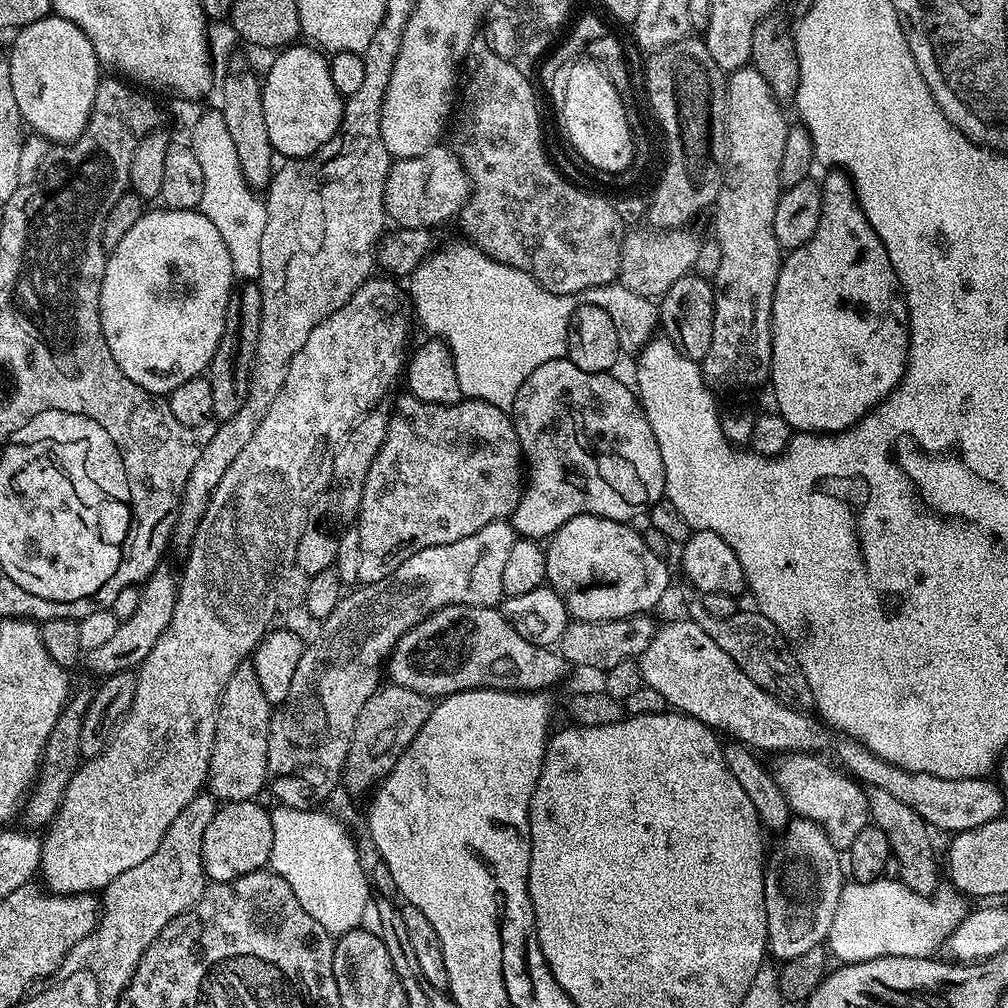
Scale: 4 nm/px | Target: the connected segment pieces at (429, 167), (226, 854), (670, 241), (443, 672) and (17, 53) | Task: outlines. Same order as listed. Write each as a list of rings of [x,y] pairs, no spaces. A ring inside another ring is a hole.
[[[448,146],[426,150],[421,156],[396,160],[384,187],[384,210],[389,221],[401,228],[435,229],[435,224],[457,215],[468,201],[470,185],[466,170]]]
[[[253,799],[221,803],[214,818],[210,818],[210,826],[206,826],[206,834],[202,838],[205,877],[225,884],[251,872],[259,872],[271,861],[273,846],[274,830],[269,809],[256,805]]]
[[[690,230],[629,231],[620,247],[619,283],[638,295],[659,298],[678,278],[689,275],[696,267],[696,259],[702,243]]]
[[[451,604],[424,617],[410,632],[402,634],[386,657],[386,676],[406,690],[416,690],[429,698],[443,698],[475,688],[493,688],[503,692],[544,692],[552,690],[556,683],[570,671],[570,665],[559,651],[551,647],[534,646],[526,642],[510,622],[501,614],[499,607],[462,606]]]
[[[55,14],[26,25],[14,37],[16,41],[12,44],[12,53],[7,53],[6,59],[10,66],[10,86],[14,86],[14,99],[18,101],[21,121],[35,135],[43,136],[53,145],[71,143],[86,126],[94,94],[102,79],[102,69],[94,54],[94,46],[90,46],[90,38],[86,38],[86,34],[82,34],[74,22],[66,22],[66,18]]]

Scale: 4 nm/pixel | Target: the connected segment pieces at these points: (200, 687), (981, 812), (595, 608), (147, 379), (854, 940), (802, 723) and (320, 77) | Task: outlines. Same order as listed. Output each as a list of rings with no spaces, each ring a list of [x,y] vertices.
[[[369,278],[365,284],[358,286],[358,290],[354,290],[354,294],[350,298],[350,302],[346,302],[346,306],[334,310],[334,314],[330,314],[330,318],[318,322],[318,326],[314,326],[314,330],[310,330],[310,338],[306,338],[306,346],[302,346],[302,350],[298,354],[294,354],[294,358],[286,370],[286,380],[282,382],[282,388],[278,390],[278,396],[271,403],[270,410],[266,410],[266,418],[262,418],[258,430],[254,430],[254,438],[250,438],[246,450],[242,450],[238,454],[238,458],[234,458],[234,462],[230,462],[230,470],[226,470],[226,474],[222,474],[222,482],[218,482],[218,486],[213,490],[206,514],[202,518],[191,544],[186,549],[188,561],[184,564],[184,573],[181,571],[178,576],[178,591],[174,602],[174,614],[170,618],[170,626],[166,626],[166,630],[162,630],[162,638],[158,638],[158,642],[154,642],[154,650],[150,650],[150,654],[146,654],[146,658],[140,663],[140,667],[135,673],[136,689],[132,699],[132,708],[124,715],[124,719],[120,721],[120,725],[112,733],[112,741],[104,747],[102,754],[98,754],[92,760],[84,760],[77,768],[75,774],[70,778],[70,786],[66,786],[66,794],[62,798],[60,809],[56,812],[51,823],[47,825],[48,837],[45,835],[40,845],[40,867],[38,869],[39,875],[41,877],[44,875],[45,881],[43,880],[43,883],[46,885],[47,891],[65,894],[70,892],[99,893],[107,888],[110,882],[114,882],[114,878],[118,878],[118,874],[126,874],[126,870],[131,870],[132,867],[146,862],[146,858],[150,858],[150,854],[154,854],[154,850],[158,850],[158,842],[162,842],[162,838],[166,834],[166,830],[170,830],[174,818],[178,818],[178,814],[182,814],[182,810],[186,810],[186,806],[190,806],[190,802],[195,796],[201,795],[208,779],[210,754],[214,750],[214,742],[216,741],[216,714],[220,710],[220,695],[224,692],[226,682],[230,682],[234,670],[238,670],[238,666],[252,656],[256,645],[269,631],[272,615],[278,612],[276,582],[284,569],[293,567],[298,550],[298,538],[309,523],[308,507],[323,494],[324,487],[327,489],[331,485],[332,459],[336,453],[336,447],[339,446],[341,438],[355,426],[360,417],[365,416],[369,410],[377,407],[383,401],[380,399],[387,394],[388,387],[396,380],[396,375],[399,372],[401,375],[405,371],[406,351],[404,352],[404,347],[408,344],[410,304],[406,299],[405,289],[401,285],[399,288],[396,285],[399,283],[395,279],[376,279]]]
[[[851,738],[841,739],[839,763],[849,776],[868,788],[886,790],[886,794],[894,794],[898,802],[906,802],[910,810],[914,810],[933,829],[941,828],[947,834],[972,830],[991,820],[1005,815],[1005,789],[991,779],[971,776],[970,778],[938,778],[925,772],[907,772],[874,754],[864,744]]]
[[[601,516],[570,518],[546,544],[546,581],[566,606],[572,620],[617,620],[627,616],[651,613],[652,607],[664,596],[668,588],[668,568],[665,557],[654,554],[646,546],[643,535],[632,529],[631,523]]]
[[[156,206],[156,209],[145,211],[143,216],[134,222],[126,233],[126,238],[114,246],[114,250],[107,253],[104,262],[104,277],[102,278],[102,290],[100,291],[100,325],[102,334],[106,338],[106,346],[110,346],[110,354],[118,366],[122,366],[122,374],[130,378],[138,386],[142,386],[153,394],[167,394],[173,392],[182,382],[190,382],[190,378],[201,375],[207,369],[208,363],[214,358],[214,350],[218,350],[218,342],[222,338],[222,330],[226,322],[226,306],[234,287],[234,273],[230,262],[230,250],[226,250],[226,242],[222,242],[222,234],[218,234],[214,222],[206,218],[203,212],[187,208],[186,210],[174,210]]]
[[[871,880],[865,884],[845,883],[838,898],[838,910],[834,910],[834,922],[828,932],[826,941],[831,955],[841,963],[857,964],[873,956],[916,956],[931,957],[937,947],[945,943],[952,931],[962,922],[966,915],[965,897],[956,890],[937,891],[931,896],[918,894],[910,890],[900,880]]]
[[[681,618],[672,620],[669,624],[661,623],[656,629],[656,636],[638,657],[638,663],[641,681],[658,690],[658,694],[662,694],[662,698],[666,698],[668,705],[675,711],[692,716],[719,733],[726,732],[733,741],[747,744],[753,750],[759,750],[761,753],[776,752],[775,754],[786,752],[820,754],[828,744],[830,732],[823,720],[780,704],[778,698],[766,694],[762,686],[754,686],[754,682],[750,682],[750,678],[746,678],[746,674],[738,670],[734,658],[730,658],[730,654],[726,654],[726,650],[722,650],[722,646],[718,646],[718,642],[714,642],[714,638],[710,638],[710,634],[706,634],[706,630],[702,630],[702,626],[698,626],[692,620]]]
[[[288,46],[268,68],[262,80],[262,110],[266,114],[266,134],[284,158],[312,156],[340,129],[345,97],[334,90],[328,69],[329,57],[315,47]]]

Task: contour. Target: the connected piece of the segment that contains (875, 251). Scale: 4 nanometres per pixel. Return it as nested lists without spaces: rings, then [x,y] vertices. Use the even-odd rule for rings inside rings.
[[[832,170],[829,176],[822,180],[822,214],[818,222],[818,230],[814,238],[802,248],[793,248],[783,257],[778,274],[778,282],[774,290],[772,303],[772,374],[770,388],[776,399],[775,411],[797,433],[810,432],[813,434],[839,434],[853,428],[866,413],[879,406],[887,396],[900,385],[904,371],[908,365],[908,304],[900,287],[900,279],[896,277],[894,266],[886,254],[886,246],[878,238],[878,234],[870,226],[866,214],[856,201],[856,192],[847,172]]]

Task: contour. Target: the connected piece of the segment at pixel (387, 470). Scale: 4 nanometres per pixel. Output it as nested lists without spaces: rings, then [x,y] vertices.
[[[411,394],[404,397],[396,404],[396,412],[391,413],[388,421],[388,433],[382,448],[370,466],[370,474],[366,474],[366,490],[362,494],[362,502],[358,513],[358,538],[362,542],[362,562],[358,569],[359,583],[379,584],[394,574],[406,558],[418,554],[418,550],[426,550],[430,546],[442,546],[450,542],[458,542],[458,538],[466,538],[466,534],[474,534],[474,530],[482,530],[482,526],[490,526],[495,520],[508,520],[518,506],[522,491],[522,453],[516,428],[512,425],[512,417],[507,411],[494,406],[485,400],[469,400],[462,398],[457,404],[427,404]]]

